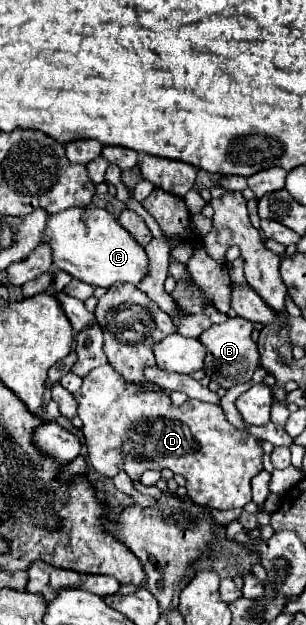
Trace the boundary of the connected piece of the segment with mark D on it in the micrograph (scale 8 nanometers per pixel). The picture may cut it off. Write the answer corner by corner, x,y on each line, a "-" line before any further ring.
109,364
83,378
75,400
83,420
89,464
99,474
115,476
125,470
131,480
137,480
145,470
169,468
187,478
187,494
197,504
229,510
251,502
251,478
263,470
261,440
229,424
221,406
201,400
173,406
167,392
157,388
145,392
145,388
125,384

